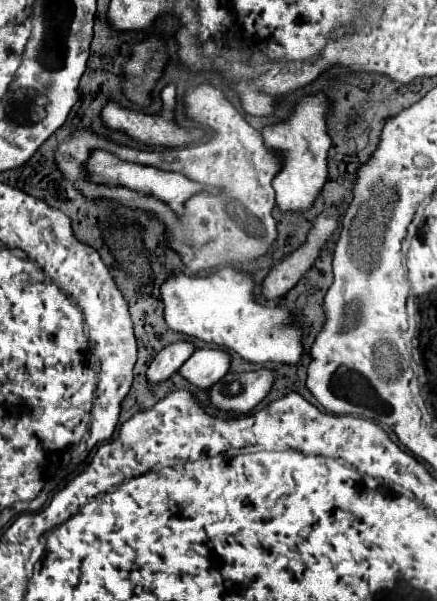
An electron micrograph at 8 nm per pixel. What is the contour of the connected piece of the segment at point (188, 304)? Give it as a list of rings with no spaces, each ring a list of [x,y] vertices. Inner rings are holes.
[[[224,266],[208,276],[188,276],[182,270],[174,270],[160,284],[160,296],[164,302],[164,320],[174,332],[206,344],[222,344],[242,360],[254,364],[296,364],[302,360],[302,324],[280,302],[272,308],[254,302],[254,280],[248,270]]]

